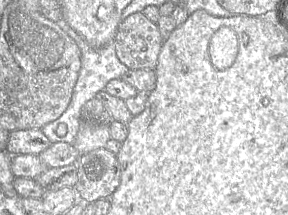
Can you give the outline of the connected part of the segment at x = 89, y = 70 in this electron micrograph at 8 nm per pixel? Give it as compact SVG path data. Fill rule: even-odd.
M64 19L56 23L79 46L81 50L81 67L79 76L73 89L71 101L67 109L58 119L43 126L41 131L46 135L52 144L57 142L73 144L76 140L76 136L80 127L81 109L83 105L88 100L94 98L99 91L104 90L110 80L120 79L129 70L129 68L117 57L114 41L109 42L107 45L101 48L94 48L90 46L85 39L79 35ZM60 123L65 123L67 125L67 133L64 136L58 136L56 134L56 128Z

